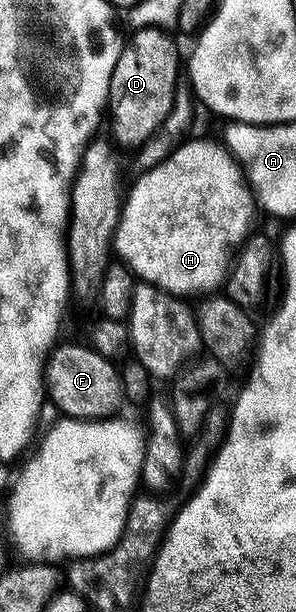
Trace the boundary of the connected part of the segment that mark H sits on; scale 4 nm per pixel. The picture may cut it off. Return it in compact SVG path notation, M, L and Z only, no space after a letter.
M185 139L161 164L142 173L136 185L127 189L114 233L115 255L131 268L133 277L181 298L207 297L227 281L234 263L232 248L239 249L253 235L252 223L258 213L258 201L240 161L219 139L210 139Z

